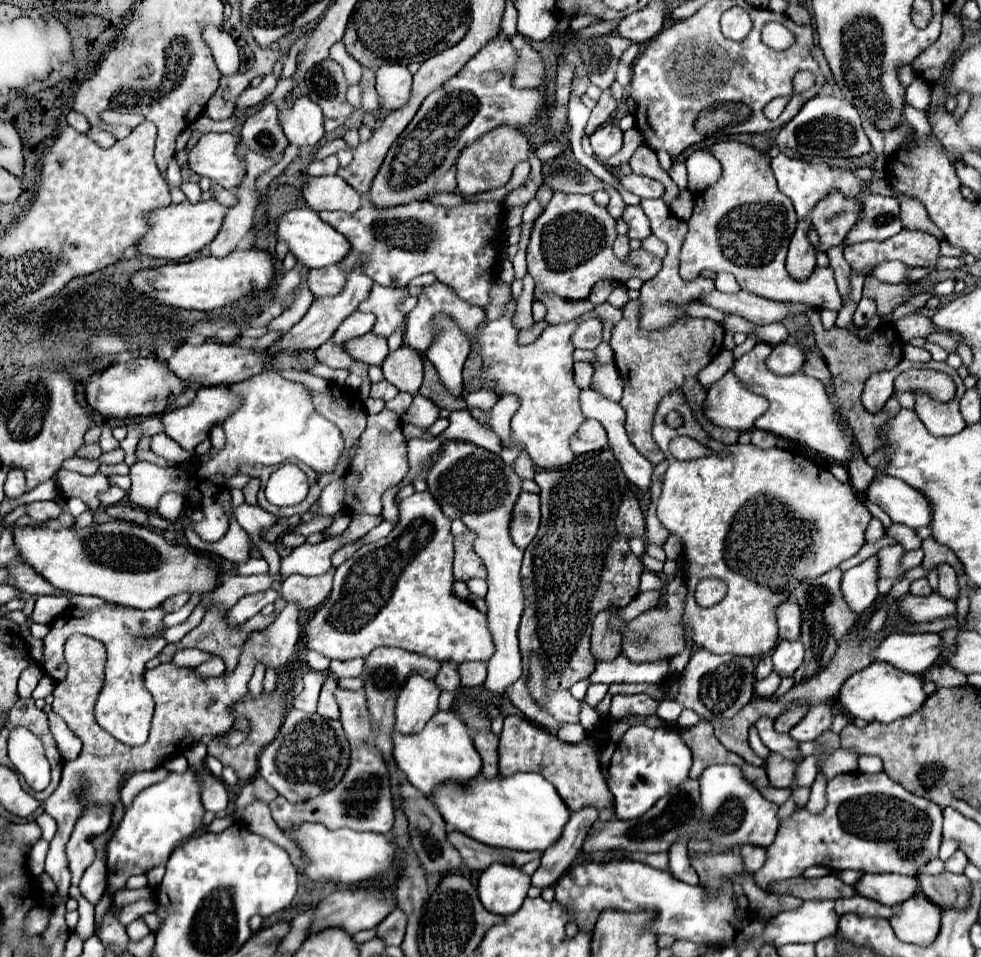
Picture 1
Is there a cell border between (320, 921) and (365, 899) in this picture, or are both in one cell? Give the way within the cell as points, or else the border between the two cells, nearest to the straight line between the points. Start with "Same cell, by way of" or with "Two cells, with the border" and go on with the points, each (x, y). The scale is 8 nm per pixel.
Same cell, by way of (344, 914)

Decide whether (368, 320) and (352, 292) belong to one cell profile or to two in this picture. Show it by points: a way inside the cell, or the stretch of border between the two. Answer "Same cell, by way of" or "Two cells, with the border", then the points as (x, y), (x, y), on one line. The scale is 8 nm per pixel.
Two cells, with the border (330, 341), (338, 326), (358, 309)

